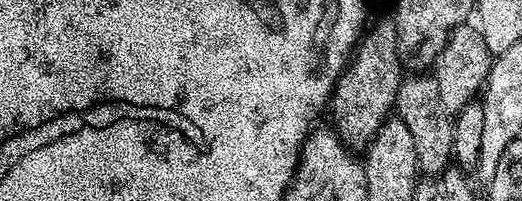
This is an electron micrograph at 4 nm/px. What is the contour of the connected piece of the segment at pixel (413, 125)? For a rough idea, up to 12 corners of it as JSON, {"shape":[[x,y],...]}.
{"shape":[[435,76],[403,78],[395,112],[419,170],[454,161],[454,117]]}

